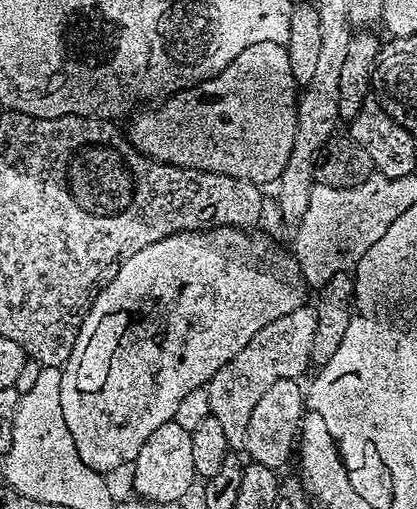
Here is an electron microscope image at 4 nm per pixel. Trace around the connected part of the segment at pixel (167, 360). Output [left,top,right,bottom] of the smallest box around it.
[62,226,310,474]

